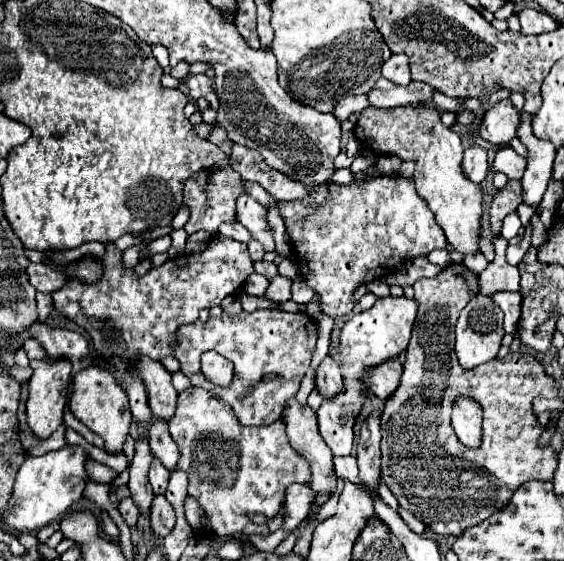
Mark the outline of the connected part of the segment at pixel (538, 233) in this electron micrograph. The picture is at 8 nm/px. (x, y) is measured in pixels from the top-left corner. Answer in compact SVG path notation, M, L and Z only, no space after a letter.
M534 214L534 216L530 218L530 226L532 226L532 246L538 248L538 246L546 240L546 228L542 226L538 214Z

